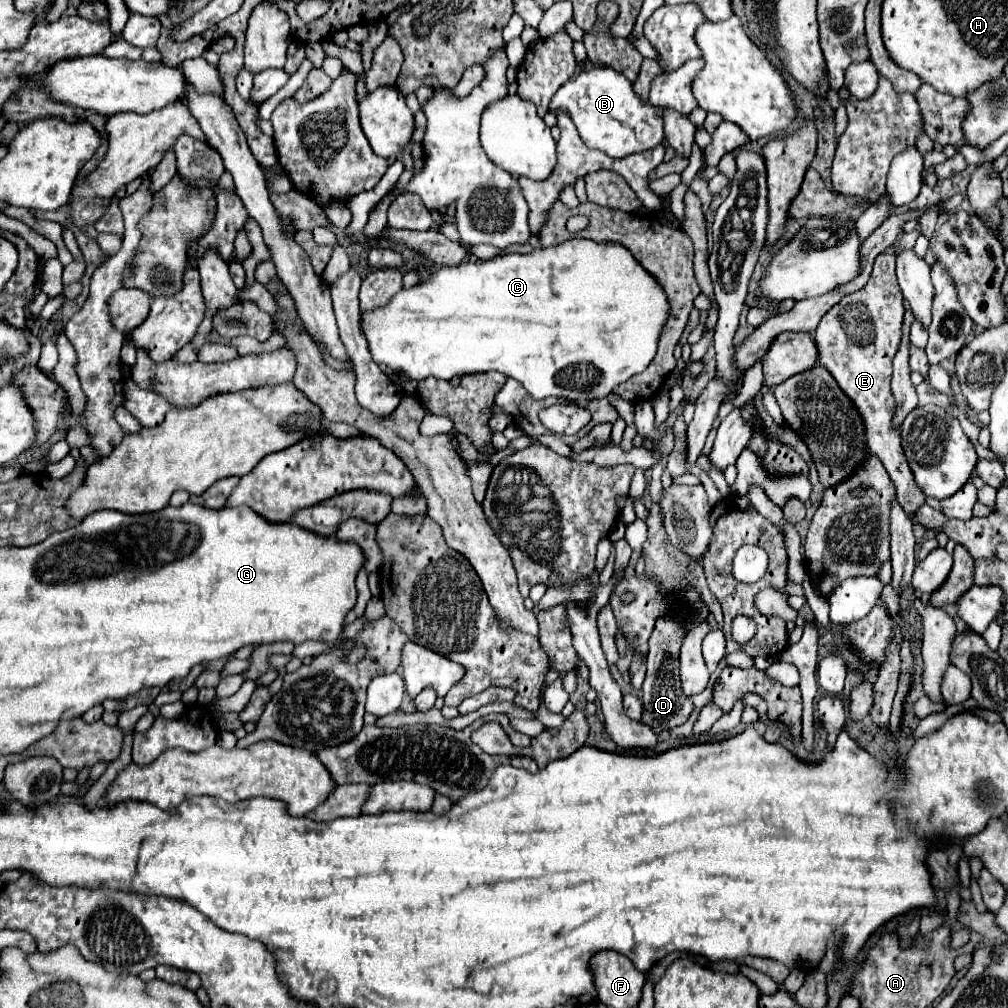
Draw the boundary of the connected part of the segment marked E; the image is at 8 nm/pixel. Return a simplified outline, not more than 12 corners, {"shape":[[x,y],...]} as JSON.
{"shape":[[895,255],[815,331],[903,511],[925,495],[893,427],[903,295]]}

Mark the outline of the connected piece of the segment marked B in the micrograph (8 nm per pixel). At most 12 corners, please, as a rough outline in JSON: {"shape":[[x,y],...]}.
{"shape":[[589,67],[551,101],[611,157],[663,141],[663,109],[611,67]]}

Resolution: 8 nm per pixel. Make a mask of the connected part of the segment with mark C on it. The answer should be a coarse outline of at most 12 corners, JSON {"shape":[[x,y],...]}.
{"shape":[[591,239],[439,267],[363,313],[387,373],[595,401],[671,315]]}

